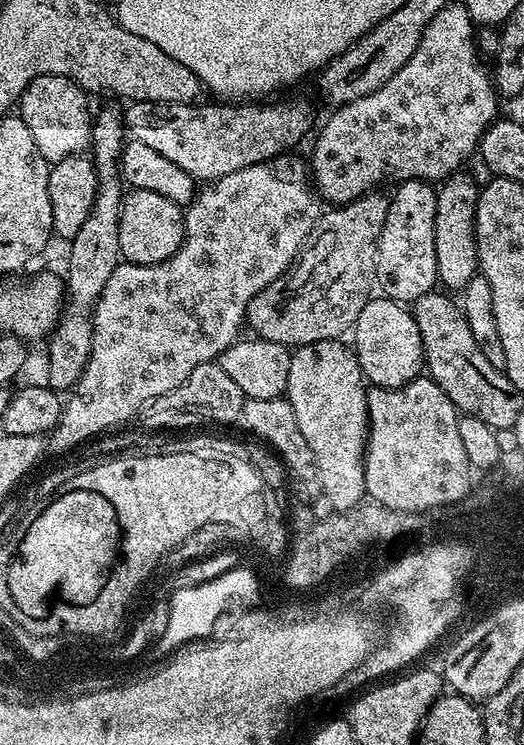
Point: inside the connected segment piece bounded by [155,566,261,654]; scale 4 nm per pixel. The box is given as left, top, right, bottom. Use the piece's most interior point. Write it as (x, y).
(193, 610)

